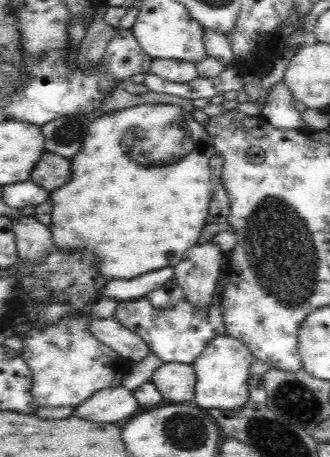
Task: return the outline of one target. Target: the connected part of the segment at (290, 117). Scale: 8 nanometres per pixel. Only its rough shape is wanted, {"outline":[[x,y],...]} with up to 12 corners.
{"outline":[[283,81],[266,95],[261,116],[279,130],[303,130]]}

